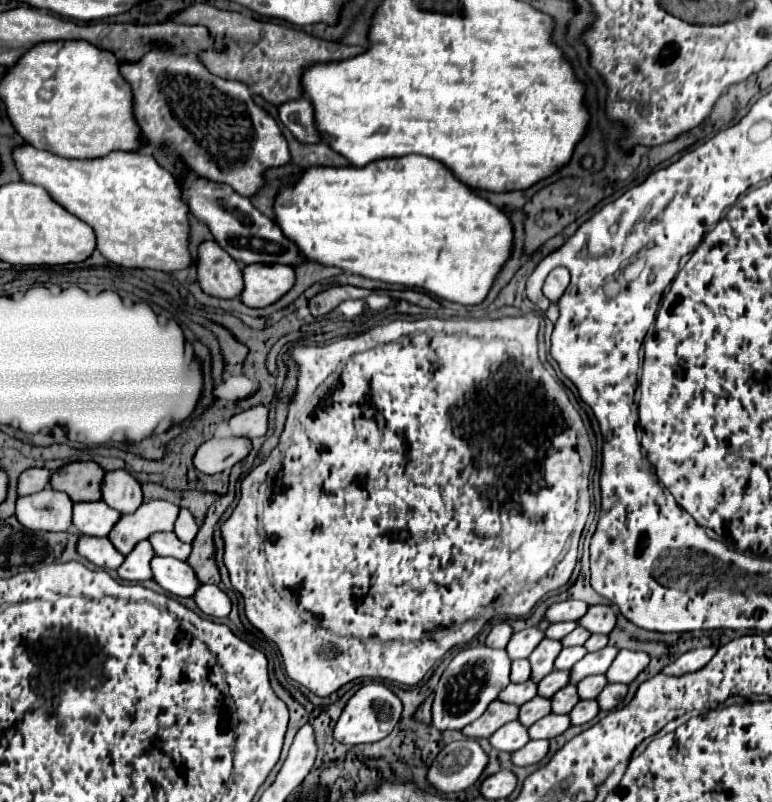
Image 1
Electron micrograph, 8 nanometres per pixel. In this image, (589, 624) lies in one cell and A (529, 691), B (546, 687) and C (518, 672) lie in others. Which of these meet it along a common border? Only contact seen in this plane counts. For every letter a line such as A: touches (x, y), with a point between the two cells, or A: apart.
A: apart
B: apart
C: apart

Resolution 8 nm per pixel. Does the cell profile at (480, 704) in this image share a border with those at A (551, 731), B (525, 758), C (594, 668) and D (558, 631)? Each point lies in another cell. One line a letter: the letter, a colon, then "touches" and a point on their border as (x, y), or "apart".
A: apart
B: apart
C: apart
D: apart

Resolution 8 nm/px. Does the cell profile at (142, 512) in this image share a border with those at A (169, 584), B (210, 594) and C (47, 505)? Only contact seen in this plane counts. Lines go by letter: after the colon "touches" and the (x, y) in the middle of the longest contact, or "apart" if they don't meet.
A: apart
B: apart
C: apart

